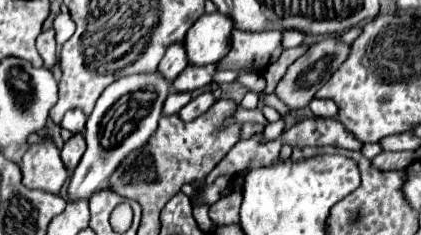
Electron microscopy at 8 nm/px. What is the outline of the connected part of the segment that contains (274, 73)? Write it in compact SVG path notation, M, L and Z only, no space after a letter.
M299 45L299 47L295 47L295 49L287 49L287 51L283 51L283 55L275 61L275 63L271 63L271 67L267 67L267 71L265 71L265 81L267 81L267 87L265 87L265 95L271 95L273 91L275 91L275 87L277 87L277 83L281 81L281 77L285 75L285 71L287 71L287 67L295 61L295 59L299 59L305 51L307 51L309 47L307 45Z

